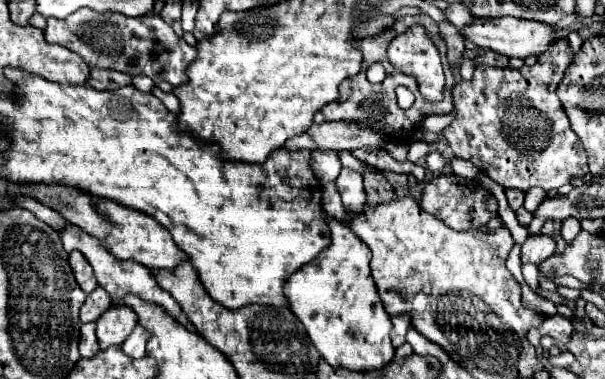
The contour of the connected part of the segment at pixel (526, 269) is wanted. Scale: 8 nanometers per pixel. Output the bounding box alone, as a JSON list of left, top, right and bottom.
[522,264,540,291]

